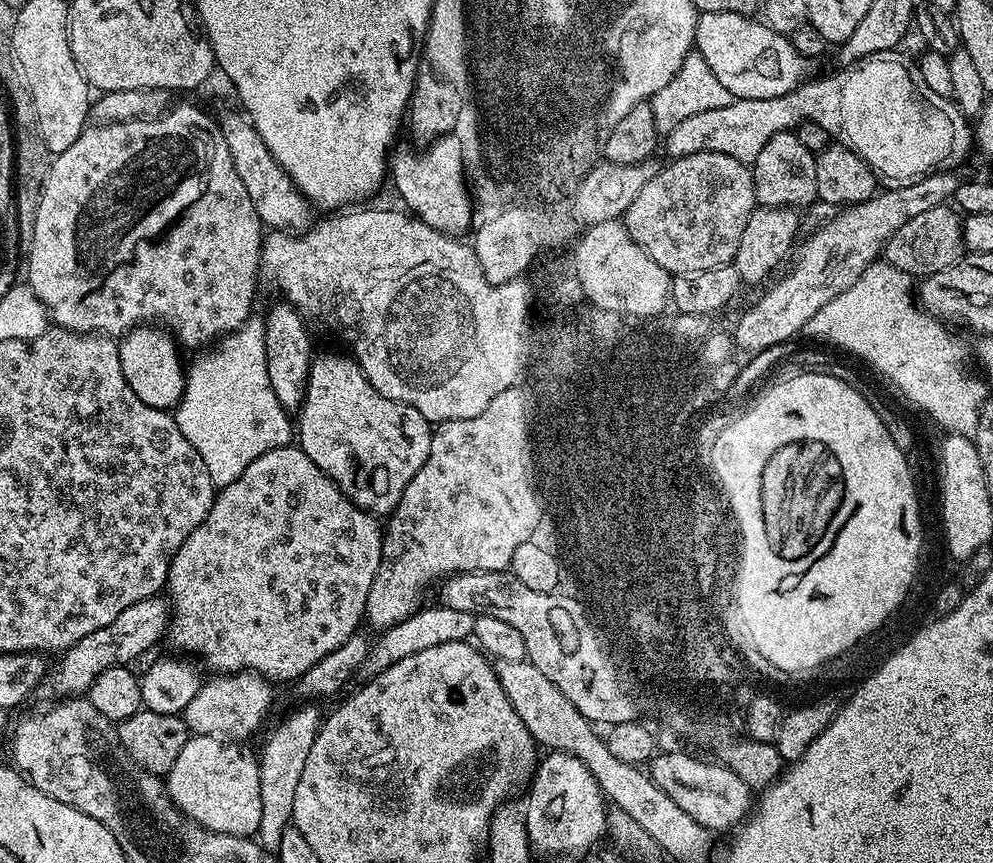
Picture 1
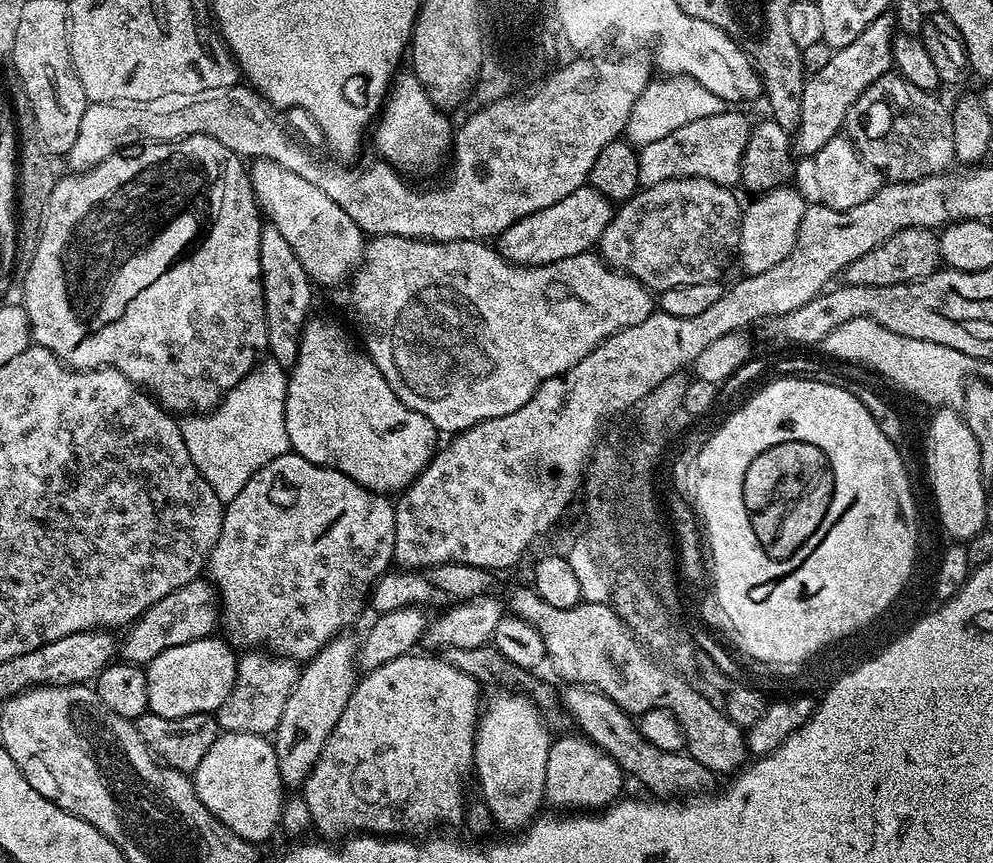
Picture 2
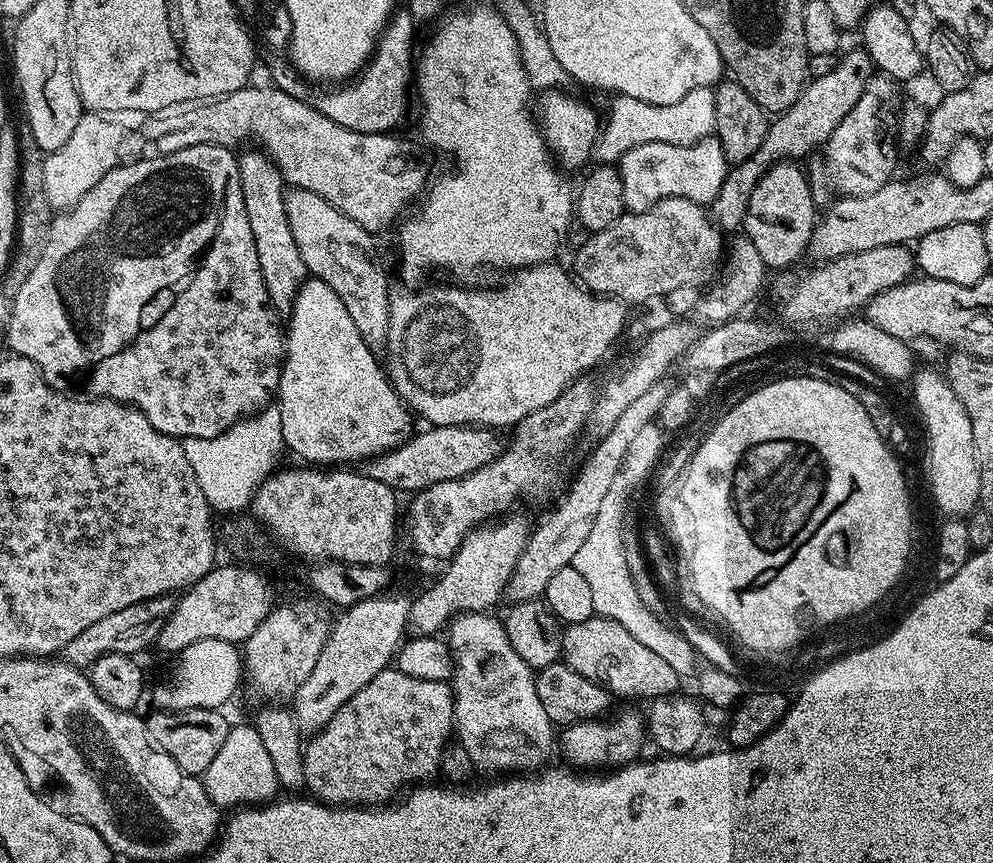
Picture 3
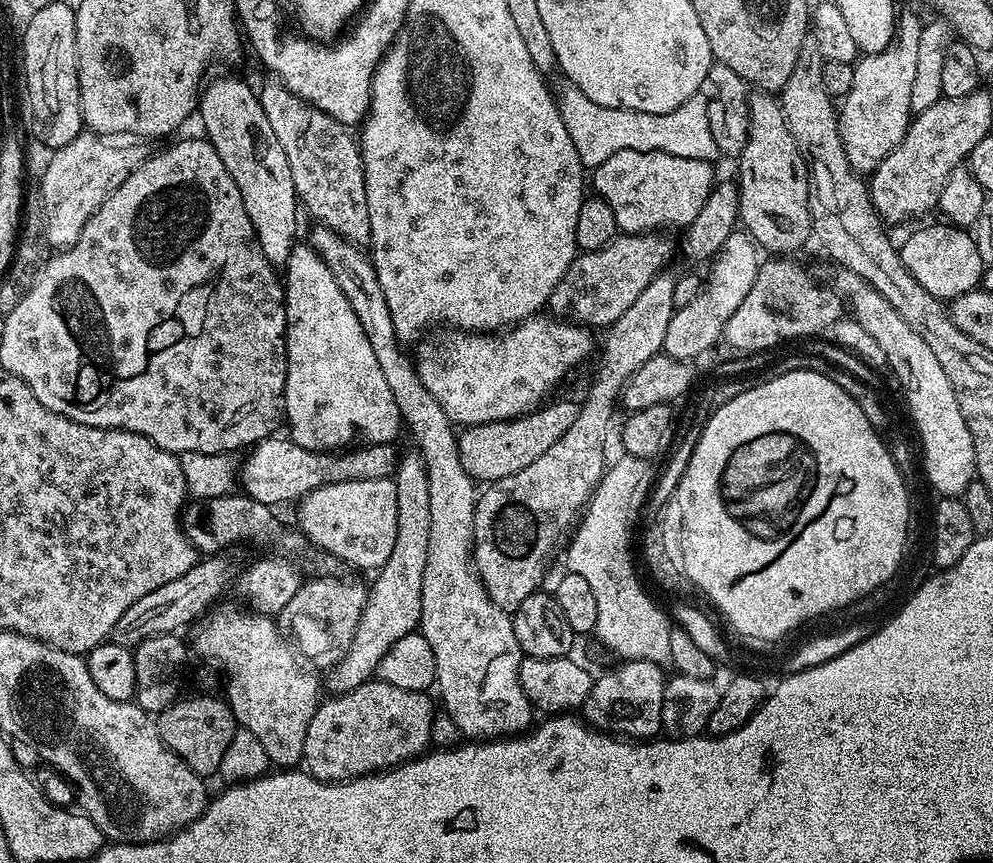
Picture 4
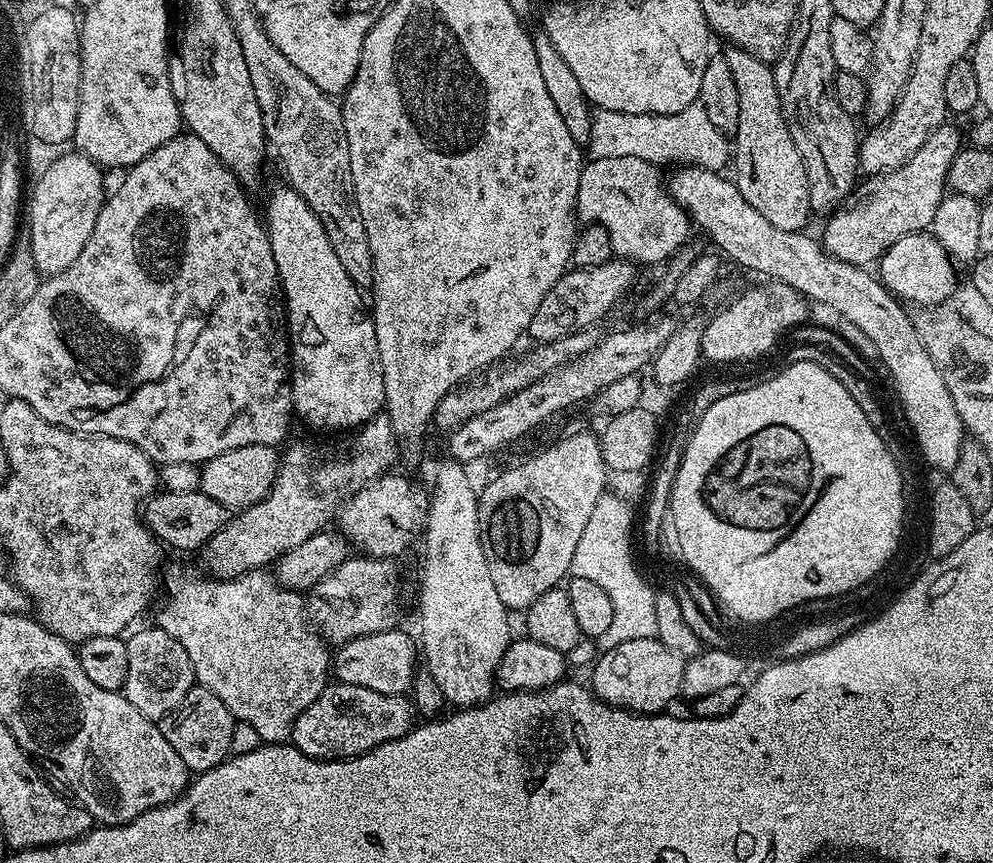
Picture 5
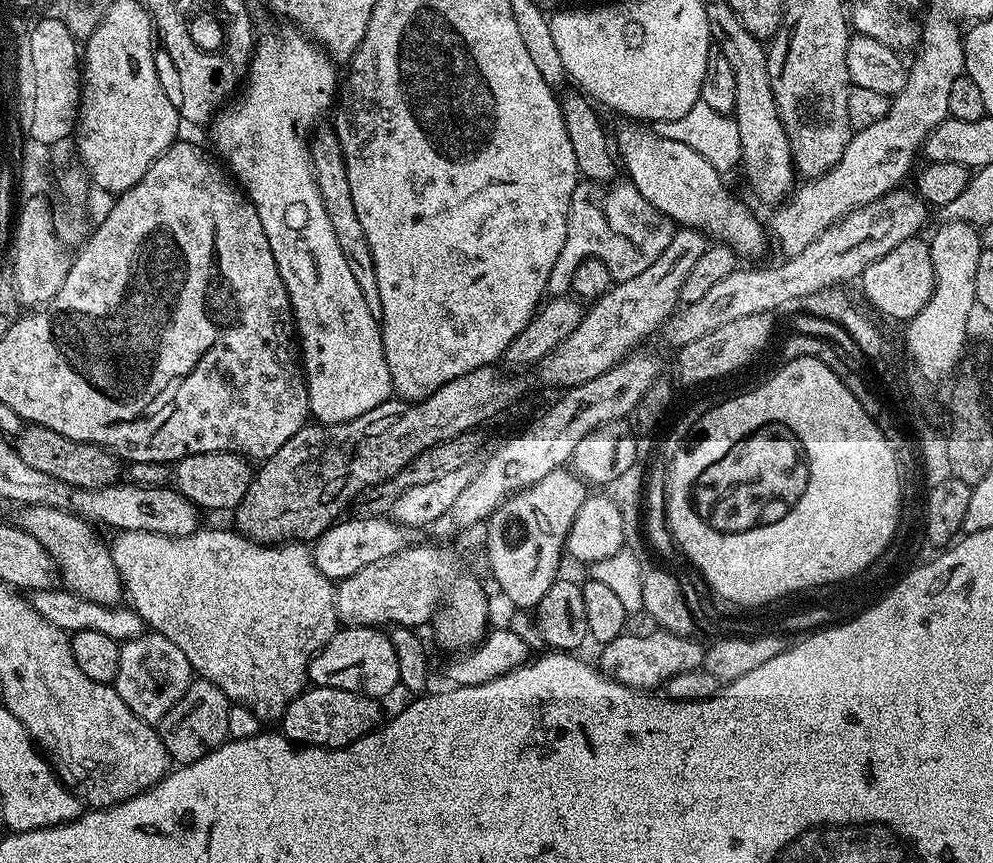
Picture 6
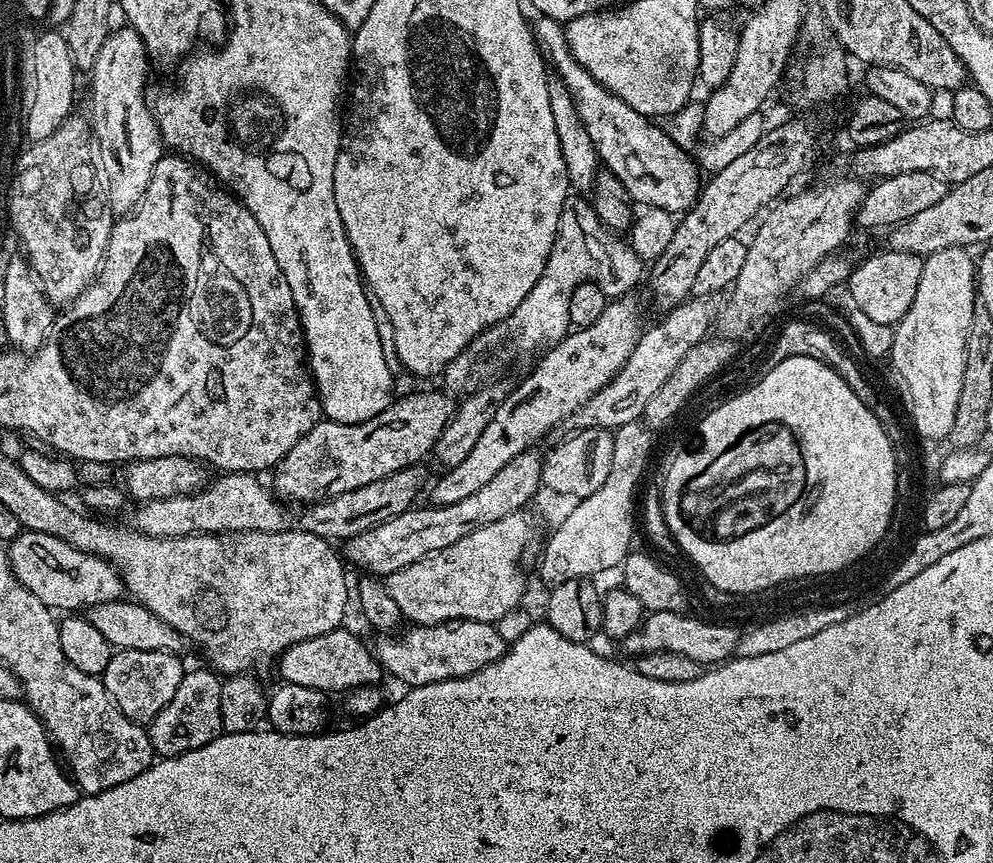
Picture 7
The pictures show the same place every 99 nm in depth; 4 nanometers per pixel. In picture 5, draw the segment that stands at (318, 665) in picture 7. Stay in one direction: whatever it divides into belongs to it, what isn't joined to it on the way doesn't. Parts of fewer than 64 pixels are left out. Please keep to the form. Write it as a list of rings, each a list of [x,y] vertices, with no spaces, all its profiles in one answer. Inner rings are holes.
[[[399,627],[389,628],[387,632],[371,632],[369,636],[359,636],[350,642],[339,645],[334,652],[334,676],[342,684],[366,686],[366,690],[378,690],[378,694],[405,695],[412,687],[412,680],[418,669],[418,644]]]

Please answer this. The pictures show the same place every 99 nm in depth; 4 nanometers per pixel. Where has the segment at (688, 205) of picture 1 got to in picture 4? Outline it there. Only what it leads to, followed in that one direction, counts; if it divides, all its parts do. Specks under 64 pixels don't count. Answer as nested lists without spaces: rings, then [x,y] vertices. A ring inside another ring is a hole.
[[[656,232],[618,234],[598,250],[580,252],[570,262],[562,282],[558,282],[550,294],[547,307],[551,315],[593,329],[603,329],[622,318],[622,313],[637,300],[638,294],[667,269],[664,267],[672,256],[672,244],[664,236],[667,235]]]

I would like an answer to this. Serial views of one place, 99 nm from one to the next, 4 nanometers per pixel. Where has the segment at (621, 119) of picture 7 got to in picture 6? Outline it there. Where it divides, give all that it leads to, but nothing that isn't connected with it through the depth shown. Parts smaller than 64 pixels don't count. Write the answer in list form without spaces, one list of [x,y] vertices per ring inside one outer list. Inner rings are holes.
[[[624,122],[620,133],[615,133],[614,144],[623,171],[628,171],[627,179],[673,225],[695,228],[713,241],[729,244],[740,258],[760,256],[767,250],[770,236],[765,225],[763,228],[756,221],[755,214],[730,189],[720,185],[722,173],[714,170],[698,150],[690,150],[683,142],[659,136],[651,127],[636,122]]]

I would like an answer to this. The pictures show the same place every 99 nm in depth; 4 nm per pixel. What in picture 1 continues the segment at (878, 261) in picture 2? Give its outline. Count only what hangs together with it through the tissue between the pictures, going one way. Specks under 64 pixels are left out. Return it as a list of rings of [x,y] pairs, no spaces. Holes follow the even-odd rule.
[[[941,206],[926,210],[925,213],[918,214],[916,218],[906,222],[889,238],[882,256],[898,272],[913,278],[927,278],[948,268],[957,267],[962,260],[960,255],[965,255],[965,252],[961,213],[955,207]]]

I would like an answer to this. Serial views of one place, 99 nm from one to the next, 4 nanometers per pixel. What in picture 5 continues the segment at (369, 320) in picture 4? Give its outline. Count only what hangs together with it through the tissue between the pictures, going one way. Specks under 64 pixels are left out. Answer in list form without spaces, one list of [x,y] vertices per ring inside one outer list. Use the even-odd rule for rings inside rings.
[[[444,458],[444,461],[436,468],[436,485],[430,491],[430,501],[426,509],[426,519],[422,529],[424,536],[424,565],[420,568],[420,636],[419,643],[422,645],[422,660],[430,674],[433,675],[434,682],[444,695],[445,701],[449,705],[461,708],[475,708],[477,704],[485,704],[487,700],[493,699],[494,691],[497,687],[496,671],[502,662],[502,654],[508,649],[508,645],[514,639],[512,628],[508,625],[509,609],[505,608],[502,598],[498,598],[498,589],[494,586],[494,578],[490,578],[490,566],[488,565],[488,554],[482,541],[480,541],[480,501],[478,499],[477,485],[472,485],[472,480],[468,477],[469,469],[463,464],[451,458]]]

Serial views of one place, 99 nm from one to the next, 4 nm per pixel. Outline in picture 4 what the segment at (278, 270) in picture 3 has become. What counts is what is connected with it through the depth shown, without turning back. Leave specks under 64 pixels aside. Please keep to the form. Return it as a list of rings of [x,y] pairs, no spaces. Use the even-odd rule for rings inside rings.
[[[236,76],[210,80],[203,85],[198,97],[198,117],[204,123],[203,135],[214,146],[218,158],[222,158],[222,166],[230,170],[238,194],[242,194],[242,206],[246,206],[246,218],[250,218],[250,226],[254,226],[262,254],[266,254],[273,266],[287,265],[292,248],[298,243],[298,201],[294,178],[290,178],[290,162],[286,162],[286,153],[270,127],[266,110],[262,110],[260,97],[254,88],[252,92],[251,86]]]

